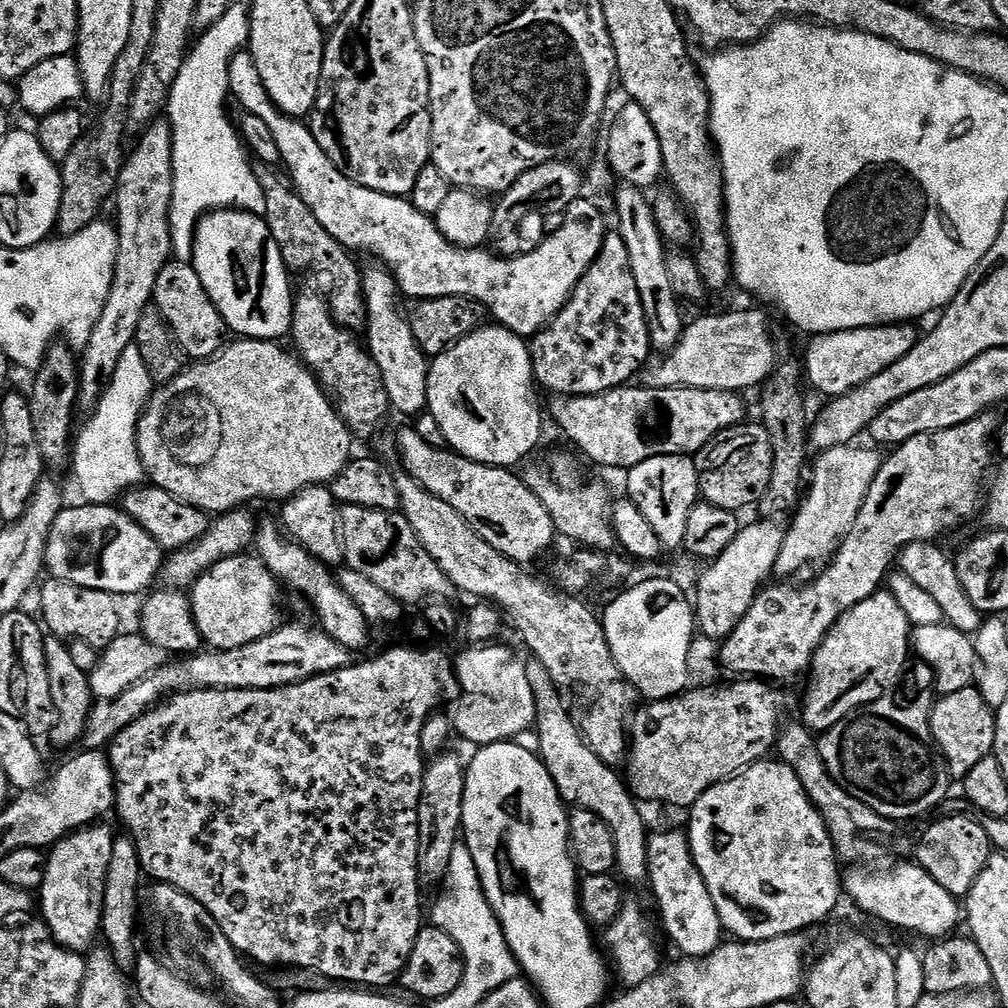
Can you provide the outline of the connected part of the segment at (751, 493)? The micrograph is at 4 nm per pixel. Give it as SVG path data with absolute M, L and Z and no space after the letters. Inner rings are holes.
M745 422L728 429L723 438L717 439L703 453L702 459L698 467L703 503L739 513L740 508L748 508L767 497L774 470L774 450L770 434L765 430L763 423Z

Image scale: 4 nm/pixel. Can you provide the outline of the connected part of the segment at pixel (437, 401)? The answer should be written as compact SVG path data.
M485 326L431 361L427 411L437 420L451 451L479 464L511 469L516 466L512 464L526 459L535 450L544 424L540 421L540 404L536 401L538 385L532 370L532 354L529 345L524 344L527 344L525 337L515 336L509 328Z

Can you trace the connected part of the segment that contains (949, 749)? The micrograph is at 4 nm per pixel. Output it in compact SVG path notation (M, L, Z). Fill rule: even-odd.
M969 686L954 690L954 694L940 696L932 706L932 733L940 753L946 758L948 771L953 777L963 778L982 762L982 758L993 755L996 746L996 713L982 698L980 691Z

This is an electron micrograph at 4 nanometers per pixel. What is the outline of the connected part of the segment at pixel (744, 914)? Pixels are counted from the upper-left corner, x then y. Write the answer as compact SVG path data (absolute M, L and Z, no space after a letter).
M779 758L760 760L752 767L739 772L737 776L731 776L729 780L710 786L710 790L706 790L706 794L702 794L702 798L698 798L698 802L692 805L690 815L692 815L693 824L686 828L686 834L692 845L692 856L718 906L718 914L722 918L725 933L732 935L733 932L736 935L733 937L737 941L762 942L770 938L782 938L786 934L804 932L815 924L822 923L839 906L840 896L842 900L842 868L839 868L841 865L838 863L836 843L832 841L832 834L828 831L824 816L816 809L796 771L788 764L783 764Z

